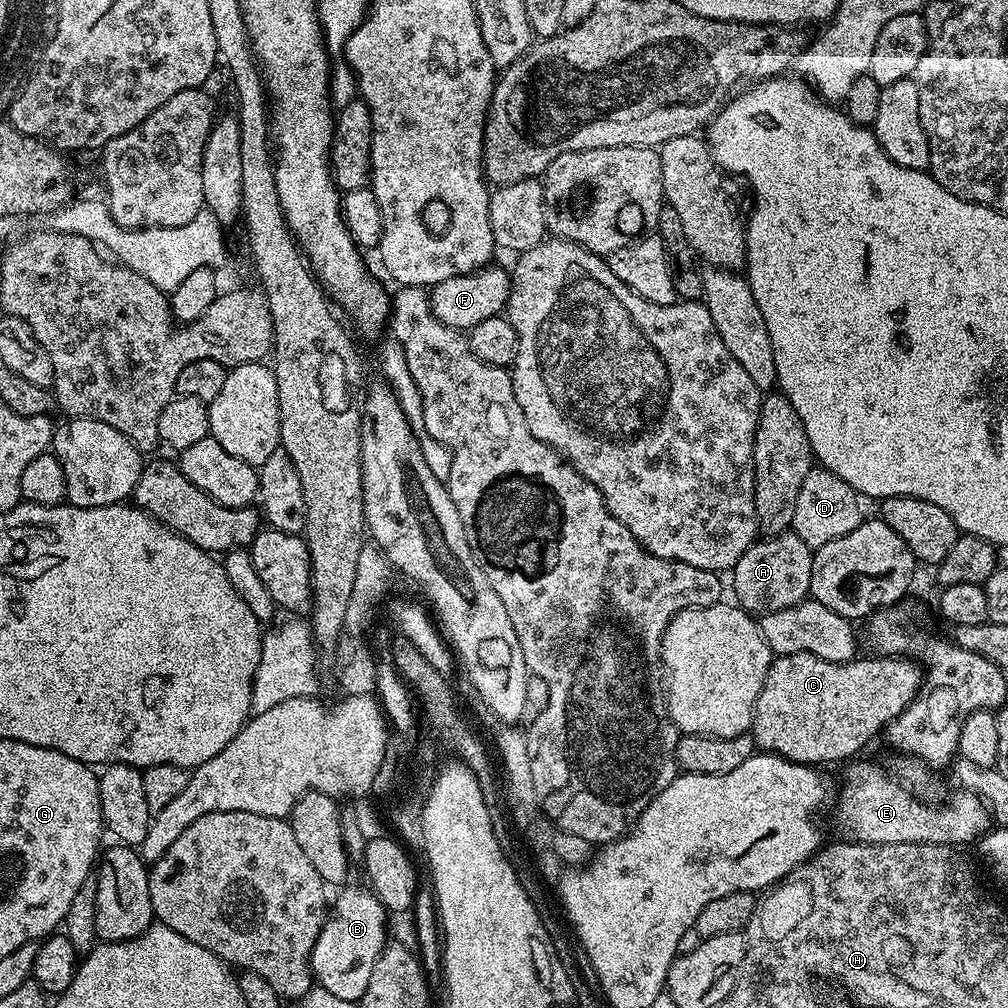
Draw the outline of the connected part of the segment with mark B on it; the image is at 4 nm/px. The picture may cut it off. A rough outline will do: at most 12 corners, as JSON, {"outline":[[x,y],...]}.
{"outline":[[339,889],[312,951],[312,978],[360,1001],[382,954],[384,903]]}

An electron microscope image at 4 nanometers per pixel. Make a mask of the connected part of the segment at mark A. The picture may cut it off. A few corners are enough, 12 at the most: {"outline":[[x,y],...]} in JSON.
{"outline":[[791,530],[730,570],[749,614],[809,599],[812,554]]}

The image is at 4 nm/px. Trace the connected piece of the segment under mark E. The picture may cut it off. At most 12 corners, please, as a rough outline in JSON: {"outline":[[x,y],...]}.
{"outline":[[868,760],[849,763],[836,824],[858,844],[975,845],[994,821],[957,790],[924,804]]}

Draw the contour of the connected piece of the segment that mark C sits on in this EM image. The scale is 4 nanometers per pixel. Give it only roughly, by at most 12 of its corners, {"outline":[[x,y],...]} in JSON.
{"outline":[[776,656],[761,753],[853,759],[920,693],[907,658]]}

